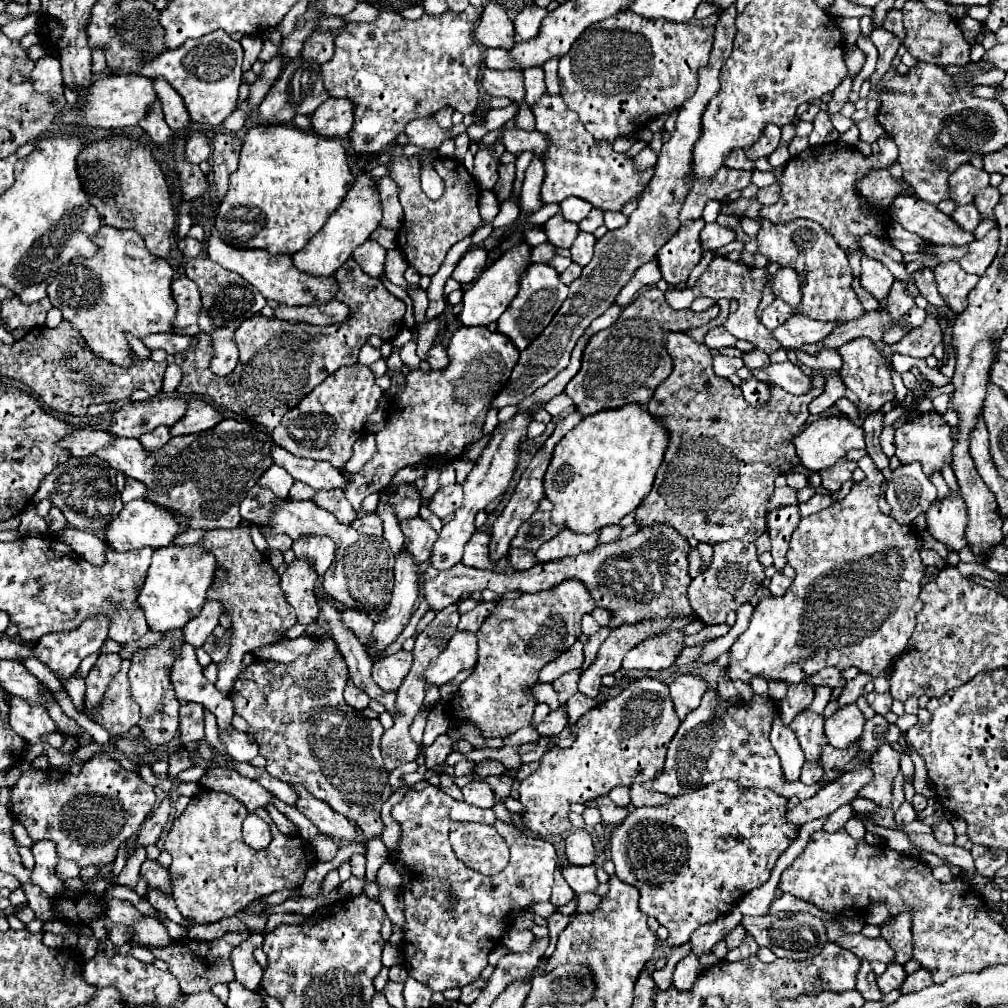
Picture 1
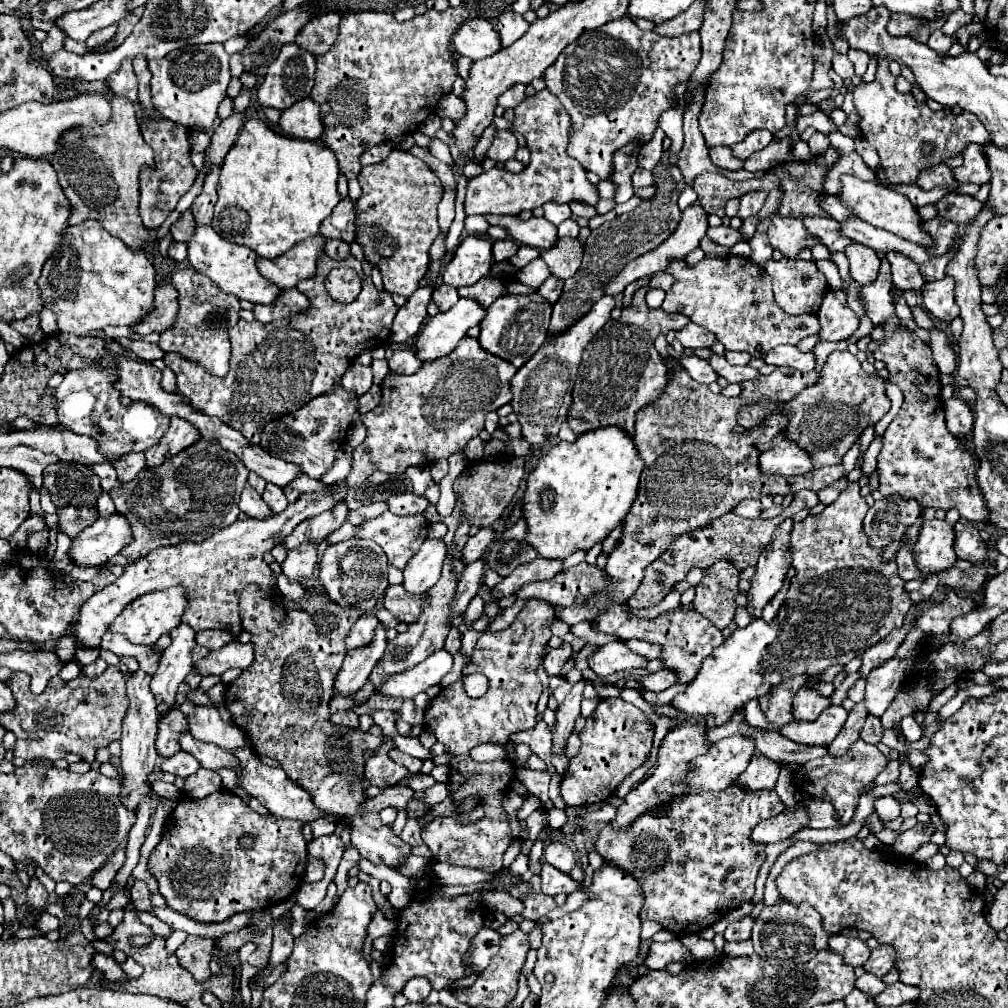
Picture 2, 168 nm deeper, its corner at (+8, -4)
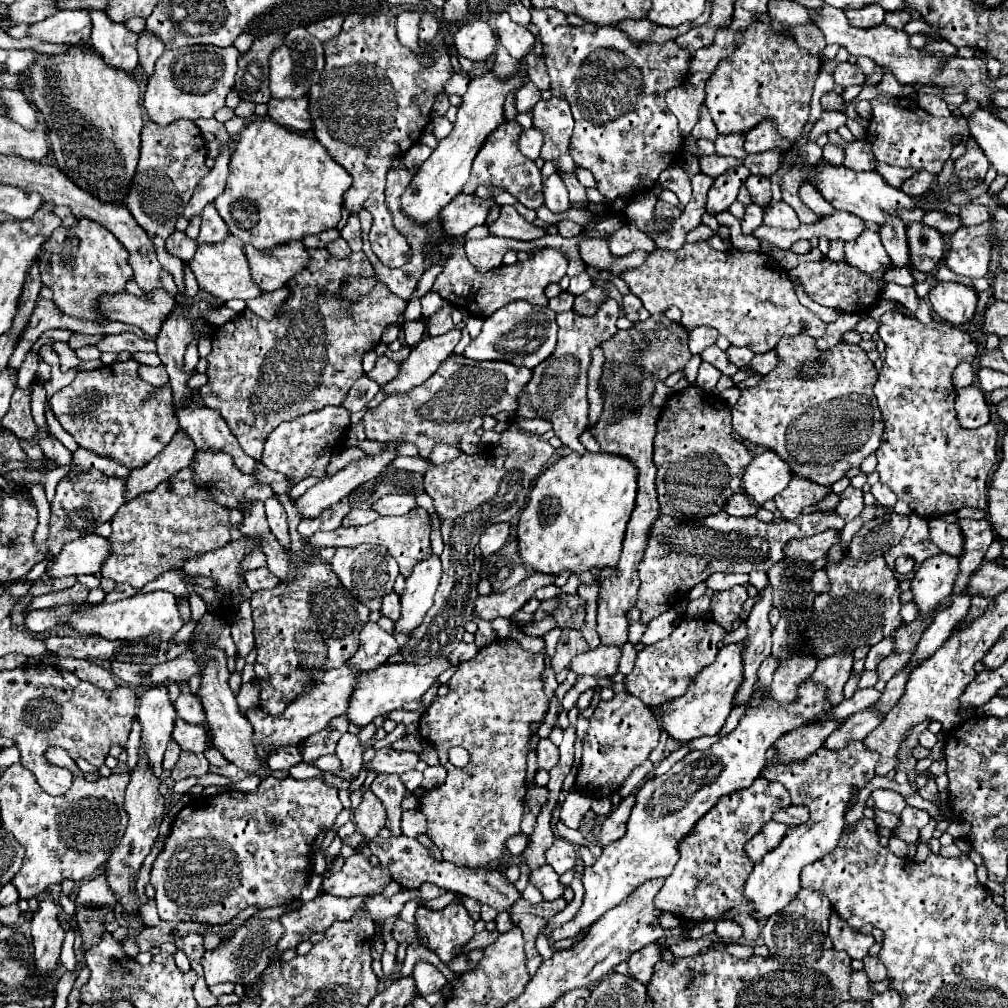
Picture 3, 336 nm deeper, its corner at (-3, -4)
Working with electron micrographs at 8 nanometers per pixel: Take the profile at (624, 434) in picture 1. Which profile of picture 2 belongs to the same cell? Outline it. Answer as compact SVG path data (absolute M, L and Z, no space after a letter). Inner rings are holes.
M616 426L582 434L572 444L570 442L556 444L544 458L540 458L536 470L526 480L522 518L526 520L528 526L528 544L536 548L540 558L564 560L576 550L590 550L594 544L604 542L604 538L622 522L632 502L636 500L642 468L644 462L640 460L632 438Z

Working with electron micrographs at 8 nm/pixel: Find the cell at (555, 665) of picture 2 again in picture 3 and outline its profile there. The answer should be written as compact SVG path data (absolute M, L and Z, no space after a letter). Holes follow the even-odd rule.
M565 628L563 634L561 634L561 638L559 638L559 642L557 642L557 652L555 652L553 660L551 660L551 668L553 668L555 672L561 672L563 668L569 666L569 662L571 662L577 654L587 652L587 650L589 650L589 646L587 646L587 642L583 640L581 632L579 632L579 630Z

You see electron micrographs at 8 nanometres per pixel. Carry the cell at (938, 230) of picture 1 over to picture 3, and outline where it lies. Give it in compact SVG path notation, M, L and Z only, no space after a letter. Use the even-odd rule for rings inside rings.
M823 166L823 170L817 170L817 168L813 170L811 182L815 182L815 186L819 186L819 192L823 194L823 198L829 204L833 204L835 210L851 212L851 214L855 214L867 222L875 222L879 226L885 222L887 216L899 218L899 212L915 210L915 200L909 194L905 194L903 190L887 186L877 172L855 172L845 166Z

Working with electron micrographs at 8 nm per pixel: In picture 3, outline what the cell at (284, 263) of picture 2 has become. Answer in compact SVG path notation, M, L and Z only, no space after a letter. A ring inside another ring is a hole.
M289 242L279 250L257 250L247 244L247 260L251 276L265 290L279 290L309 264L311 256L303 242Z

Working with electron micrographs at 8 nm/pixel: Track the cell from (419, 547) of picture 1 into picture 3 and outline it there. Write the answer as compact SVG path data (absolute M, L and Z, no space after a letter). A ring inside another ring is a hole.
M415 508L405 516L379 516L375 522L369 522L365 526L341 526L331 532L315 532L307 544L311 550L319 548L341 548L341 546L355 546L355 544L377 544L385 546L389 554L397 560L401 574L407 578L417 562L423 558L431 556L431 542L429 542L429 532L431 532L431 516L423 508Z

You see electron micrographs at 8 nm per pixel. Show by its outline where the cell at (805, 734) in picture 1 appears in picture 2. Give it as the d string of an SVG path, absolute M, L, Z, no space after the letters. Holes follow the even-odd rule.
M820 674L808 676L806 684L794 694L794 718L812 722L822 710L830 706L830 698L820 696L814 688L820 684Z

